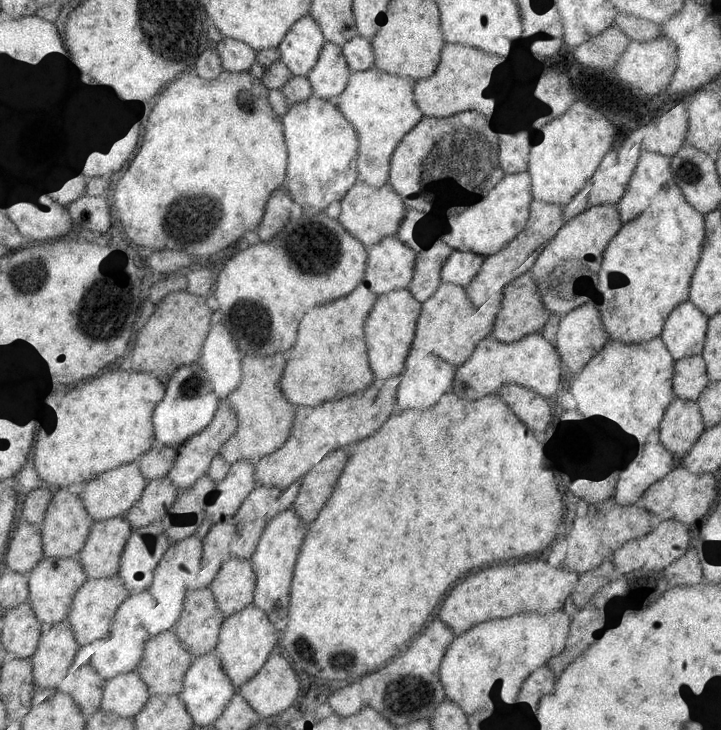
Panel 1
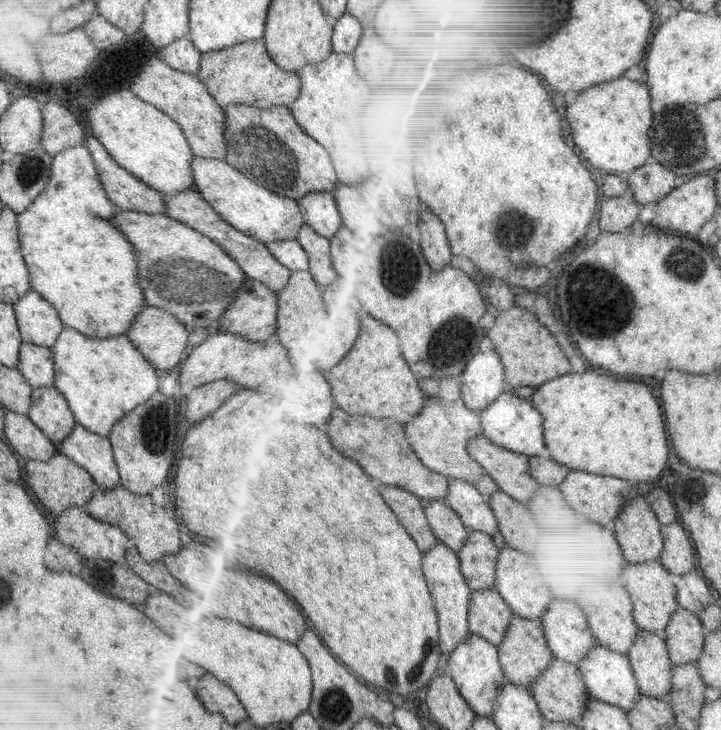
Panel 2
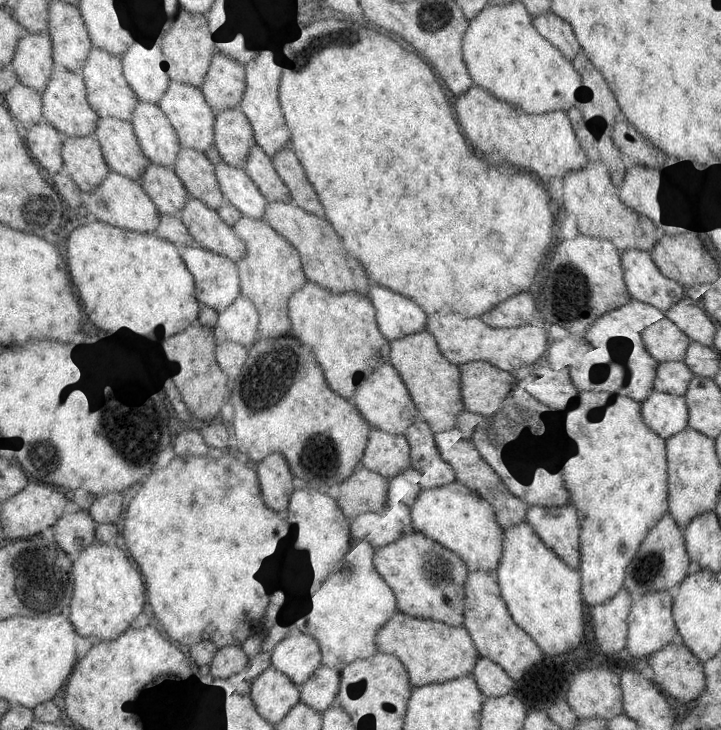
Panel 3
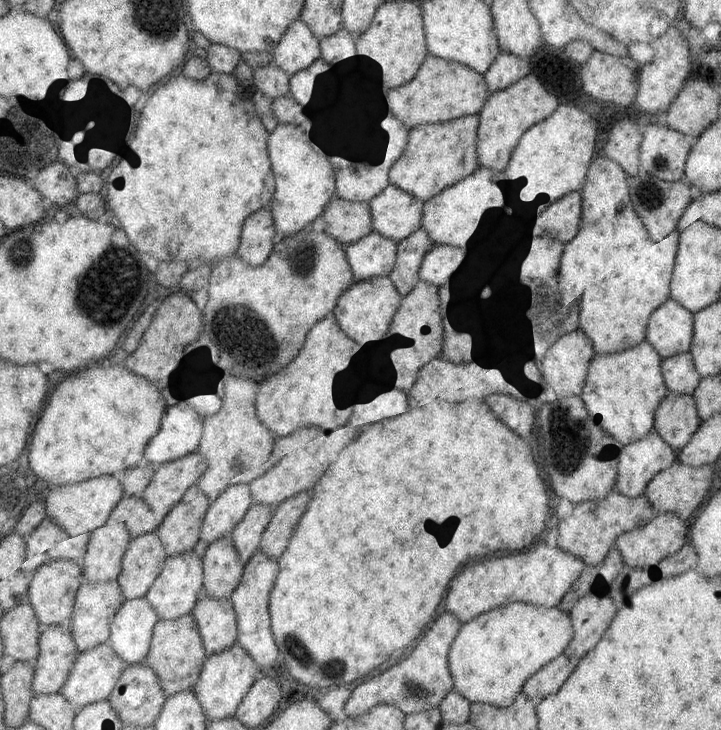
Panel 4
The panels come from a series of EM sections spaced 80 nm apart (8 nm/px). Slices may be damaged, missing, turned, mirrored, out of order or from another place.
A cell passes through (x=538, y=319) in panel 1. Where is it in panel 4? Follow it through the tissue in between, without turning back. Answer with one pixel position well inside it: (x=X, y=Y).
(x=464, y=339)

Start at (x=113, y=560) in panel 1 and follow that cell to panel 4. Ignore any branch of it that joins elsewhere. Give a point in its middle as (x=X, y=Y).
(x=110, y=543)

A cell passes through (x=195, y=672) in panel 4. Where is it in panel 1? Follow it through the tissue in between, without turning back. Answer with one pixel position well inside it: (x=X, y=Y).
(x=199, y=628)

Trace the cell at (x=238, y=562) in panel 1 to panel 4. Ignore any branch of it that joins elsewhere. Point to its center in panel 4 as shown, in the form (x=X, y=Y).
(x=217, y=619)

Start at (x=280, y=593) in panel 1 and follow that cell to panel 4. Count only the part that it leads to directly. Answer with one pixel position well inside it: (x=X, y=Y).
(x=253, y=599)

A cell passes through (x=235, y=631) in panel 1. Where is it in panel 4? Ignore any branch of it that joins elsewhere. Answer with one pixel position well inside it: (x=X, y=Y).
(x=228, y=676)

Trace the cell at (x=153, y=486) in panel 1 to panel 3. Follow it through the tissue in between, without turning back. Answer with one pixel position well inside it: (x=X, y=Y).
(x=163, y=183)

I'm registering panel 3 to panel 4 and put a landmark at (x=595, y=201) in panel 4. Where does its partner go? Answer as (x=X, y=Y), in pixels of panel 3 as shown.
(x=587, y=551)

